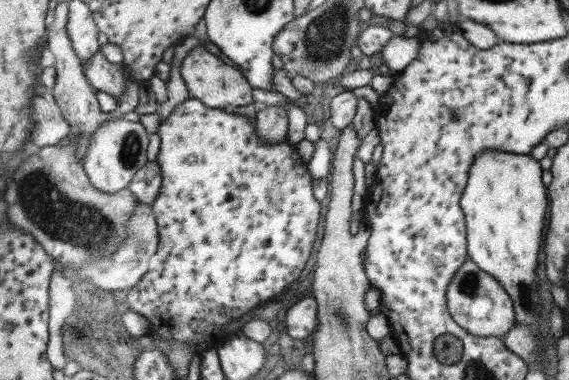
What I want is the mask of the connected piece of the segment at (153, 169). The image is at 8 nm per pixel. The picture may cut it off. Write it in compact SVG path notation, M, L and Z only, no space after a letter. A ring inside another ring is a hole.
M158 161L148 162L136 172L129 189L134 192L134 196L142 203L148 203L152 206L156 201L156 197L160 195L163 180L161 166Z

